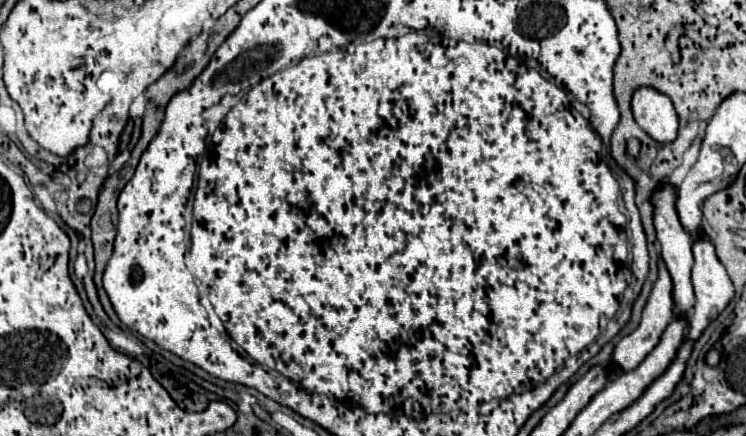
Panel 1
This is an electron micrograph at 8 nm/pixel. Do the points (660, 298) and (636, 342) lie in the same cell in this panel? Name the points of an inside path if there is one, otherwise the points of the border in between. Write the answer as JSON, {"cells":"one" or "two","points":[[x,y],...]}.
{"cells":"one","points":[[652,319]]}

